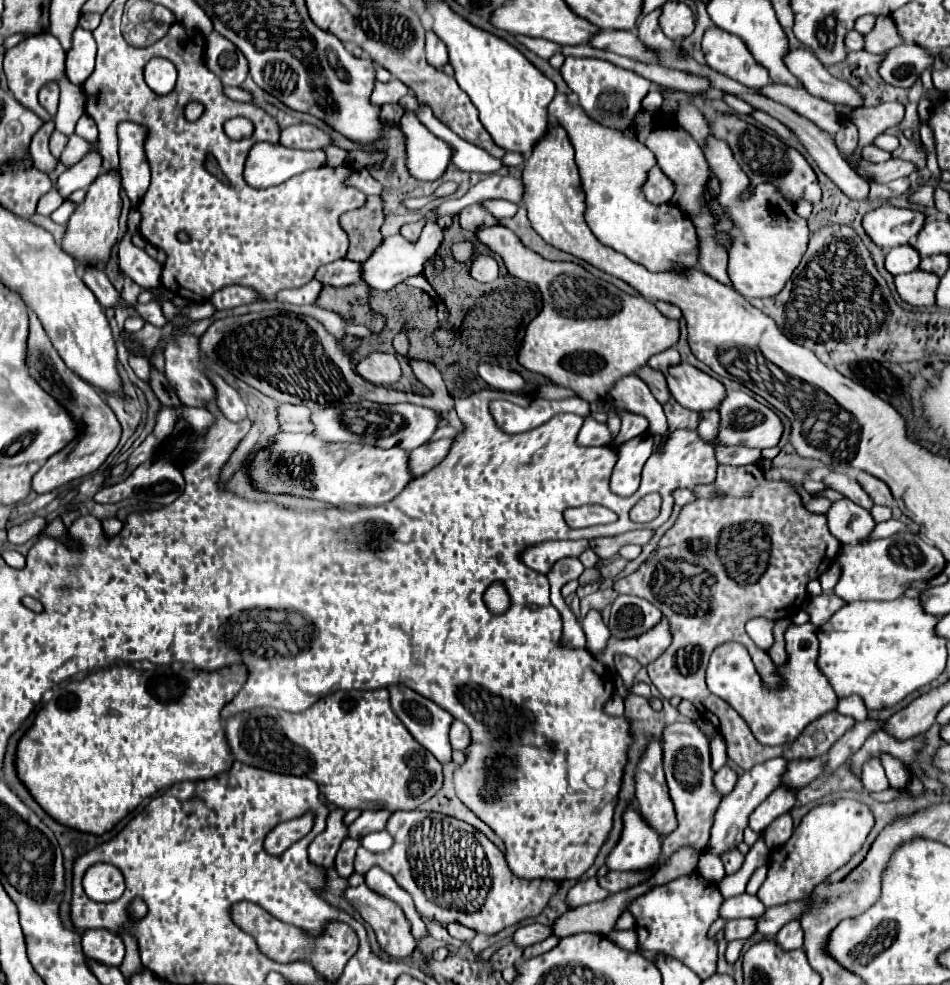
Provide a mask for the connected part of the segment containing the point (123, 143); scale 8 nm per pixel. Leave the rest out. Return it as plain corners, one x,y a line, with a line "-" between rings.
120,123
118,139
120,139
120,175
122,189
130,197
132,207
144,197
150,185
150,165
144,153
144,143
148,137
148,129
138,123

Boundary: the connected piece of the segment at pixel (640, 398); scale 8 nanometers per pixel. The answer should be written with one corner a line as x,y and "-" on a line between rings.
630,375
620,379
620,383
616,383
612,387
612,391
608,391
606,399
618,409
626,409
626,411
644,415
648,419
650,431
654,435
666,433
668,423
666,423
662,405
654,399
650,387
640,377
636,377
636,381
638,383
630,383

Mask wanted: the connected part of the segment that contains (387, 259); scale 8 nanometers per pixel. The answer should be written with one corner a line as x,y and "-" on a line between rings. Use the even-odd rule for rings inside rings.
428,221
426,227
422,229
422,235
416,241
408,241
402,235
394,235
394,237
386,237
382,247
378,247
374,251
374,255
364,261
364,277
362,281
366,281
372,289
376,291
388,291
392,287
396,287
398,283
404,283
408,277
416,277
424,271
426,261
432,261
438,255
438,247
442,243
442,229
438,227
438,223

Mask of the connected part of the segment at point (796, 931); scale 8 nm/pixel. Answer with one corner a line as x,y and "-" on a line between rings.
790,921
788,925
784,925
780,929
780,933
774,937
774,941
784,951
802,949
802,929
800,929
800,921

